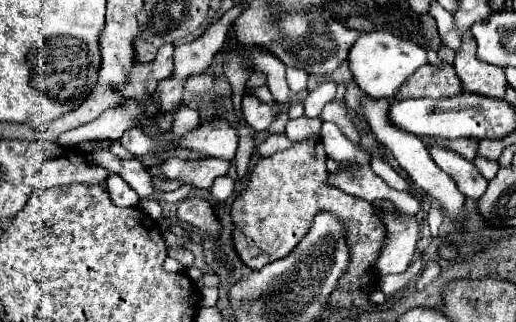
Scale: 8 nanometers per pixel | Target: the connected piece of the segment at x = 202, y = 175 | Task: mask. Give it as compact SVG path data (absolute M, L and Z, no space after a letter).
M171 157L163 167L167 179L183 179L185 183L195 183L199 189L211 189L213 181L221 175L227 175L229 163L221 159L197 159L197 161L183 161Z

